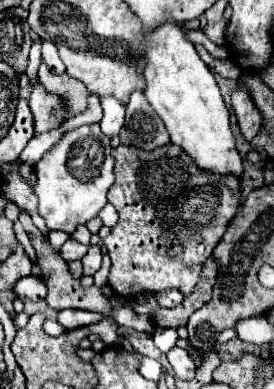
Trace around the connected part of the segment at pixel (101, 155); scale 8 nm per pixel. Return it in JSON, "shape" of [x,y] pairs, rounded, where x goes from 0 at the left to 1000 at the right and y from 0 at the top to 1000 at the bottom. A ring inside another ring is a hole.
{"shape":[[[361,316],[339,321],[296,321],[281,332],[245,337],[128,424],[135,470],[120,481],[135,512],[142,512],[142,553],[164,563],[172,589],[223,589],[237,599],[259,599],[281,578],[310,578],[339,558],[361,553],[361,542],[391,522],[391,491],[412,476],[412,404],[405,404],[405,373],[398,352],[369,342]]]}

